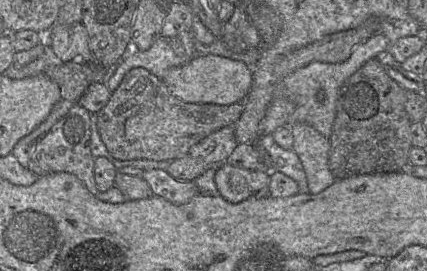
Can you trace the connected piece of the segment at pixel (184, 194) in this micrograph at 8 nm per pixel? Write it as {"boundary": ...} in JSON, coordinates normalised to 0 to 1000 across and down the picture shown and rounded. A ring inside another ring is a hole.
{"boundary":[[[377,624],[342,627],[333,657],[347,675],[358,720],[375,723],[410,756],[440,749],[466,716],[452,668],[422,668]]]}

